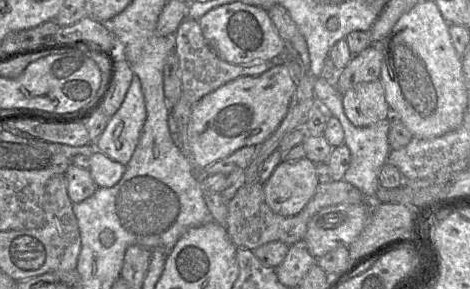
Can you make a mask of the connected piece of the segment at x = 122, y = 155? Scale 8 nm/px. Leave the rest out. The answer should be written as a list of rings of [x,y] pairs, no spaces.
[[[134,74],[122,104],[120,105],[119,109],[114,113],[114,115],[110,117],[104,131],[94,144],[74,147],[63,144],[48,143],[48,148],[52,151],[64,154],[69,159],[72,159],[73,156],[78,154],[90,156],[94,152],[94,150],[98,150],[104,153],[113,161],[116,161],[126,166],[127,163],[130,161],[131,156],[138,144],[145,120],[146,109],[141,82],[138,76]]]

